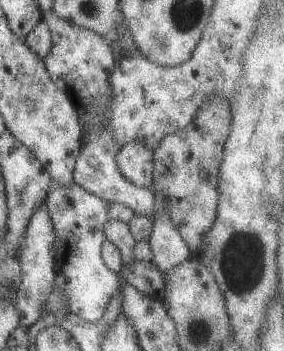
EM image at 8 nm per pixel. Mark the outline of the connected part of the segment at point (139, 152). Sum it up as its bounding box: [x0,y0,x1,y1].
[117,139,153,188]

